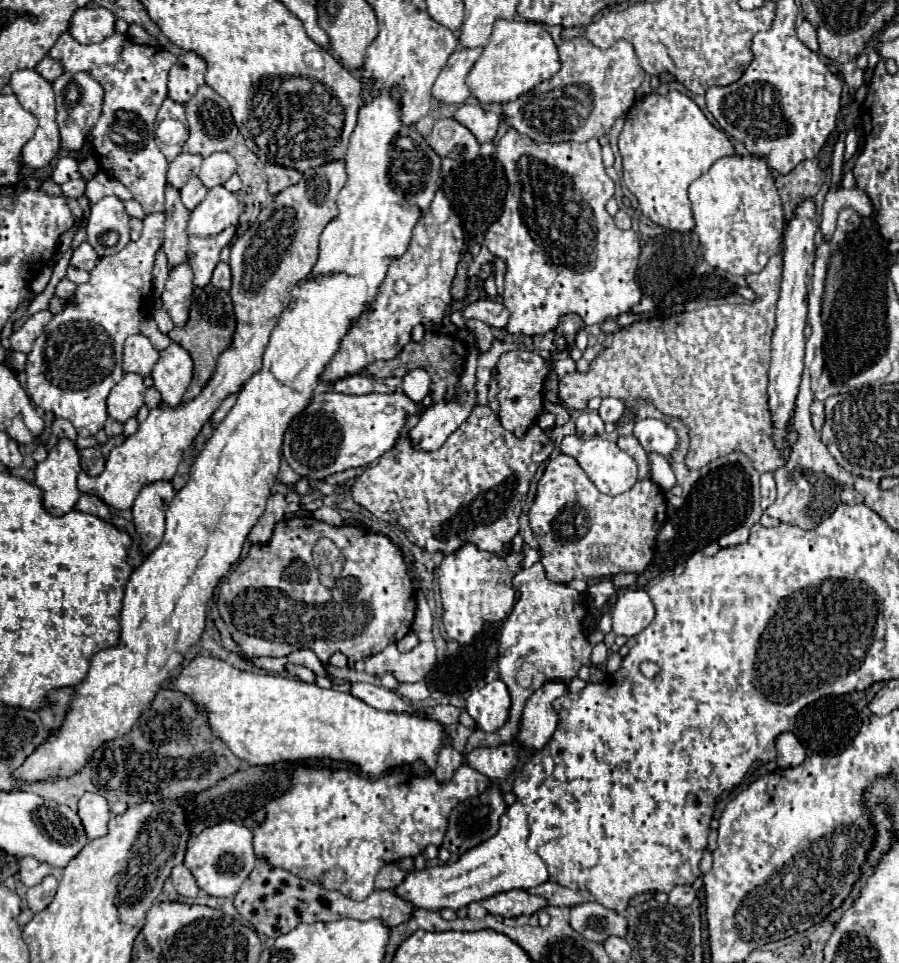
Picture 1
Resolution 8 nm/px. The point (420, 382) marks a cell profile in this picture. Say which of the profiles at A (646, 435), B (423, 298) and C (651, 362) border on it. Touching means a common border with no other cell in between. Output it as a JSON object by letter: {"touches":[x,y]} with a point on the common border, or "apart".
{"A":"apart","B":"apart","C":"apart"}

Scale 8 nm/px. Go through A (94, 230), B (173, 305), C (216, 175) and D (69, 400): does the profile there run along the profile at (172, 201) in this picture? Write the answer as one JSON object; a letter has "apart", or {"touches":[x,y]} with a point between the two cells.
{"A":"apart","B":{"touches":[178,264]},"C":"apart","D":{"touches":[164,229]}}

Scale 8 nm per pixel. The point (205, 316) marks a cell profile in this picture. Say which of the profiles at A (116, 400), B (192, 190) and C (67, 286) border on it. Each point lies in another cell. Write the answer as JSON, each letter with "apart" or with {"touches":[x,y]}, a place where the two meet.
{"A":"apart","B":"apart","C":"apart"}

